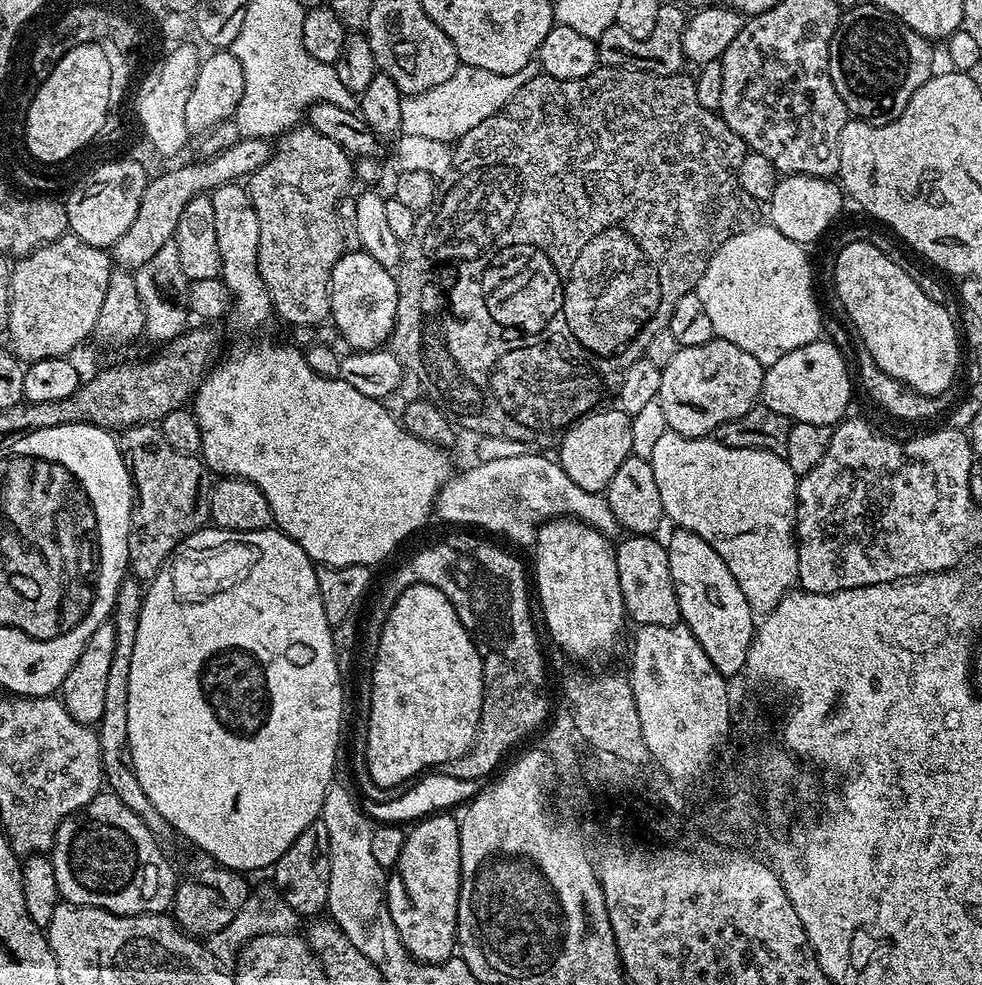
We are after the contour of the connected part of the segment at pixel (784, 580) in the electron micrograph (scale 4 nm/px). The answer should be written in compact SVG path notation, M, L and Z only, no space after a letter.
M670 430L666 434L662 434L662 438L658 438L651 462L658 494L662 497L665 517L669 521L672 519L673 525L698 534L698 538L710 542L710 546L714 546L714 550L718 550L718 554L726 562L730 574L734 574L734 582L738 582L742 594L746 594L746 602L750 602L753 613L767 614L772 612L782 597L793 591L798 584L798 550L796 549L796 482L798 478L794 474L794 470L790 470L788 461L784 457L766 450L731 448L730 446L722 446L717 440L711 438L683 436Z

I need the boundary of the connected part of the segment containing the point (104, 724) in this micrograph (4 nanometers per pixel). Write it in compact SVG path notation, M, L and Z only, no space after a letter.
M126 578L118 586L118 594L112 607L110 622L114 626L116 639L120 642L117 642L114 646L114 659L110 662L110 674L106 678L106 702L98 725L98 733L101 744L103 779L106 781L107 787L123 804L130 806L130 810L134 810L134 814L138 814L144 824L147 824L156 833L157 837L165 838L164 836L171 837L173 835L172 827L168 825L166 818L162 818L162 814L158 814L158 810L154 810L154 802L150 802L150 798L146 798L146 790L142 790L136 773L130 767L129 757L126 755L128 750L126 698L128 697L128 683L130 682L130 654L132 649L124 641L138 638L138 618L142 610L144 594L145 589L142 587L141 581L135 578Z

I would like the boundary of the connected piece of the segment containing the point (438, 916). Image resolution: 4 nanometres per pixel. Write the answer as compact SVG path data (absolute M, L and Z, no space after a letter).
M439 811L423 819L417 819L407 829L402 854L392 874L396 876L389 875L386 880L390 918L402 938L404 949L412 955L413 960L418 960L421 964L440 964L449 959L456 948L460 889L460 821L455 815L453 817L450 815L452 814L447 811Z

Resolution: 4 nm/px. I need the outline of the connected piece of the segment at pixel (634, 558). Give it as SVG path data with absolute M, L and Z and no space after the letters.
M628 534L621 544L615 545L616 561L618 562L618 582L622 590L622 602L624 611L629 621L633 620L633 625L639 626L670 626L671 624L681 623L680 607L678 598L674 594L674 582L670 578L670 562L668 561L668 550L663 543L660 544L655 539L655 535L638 536Z

